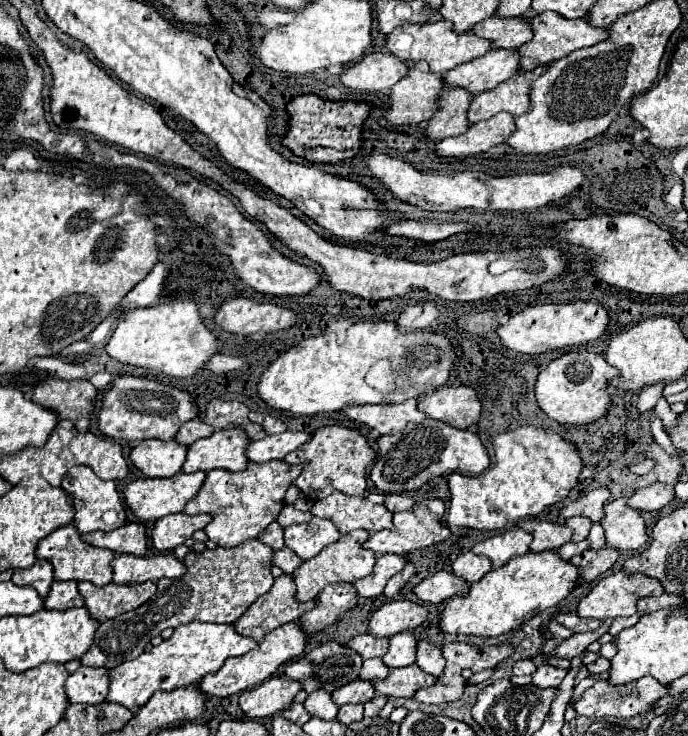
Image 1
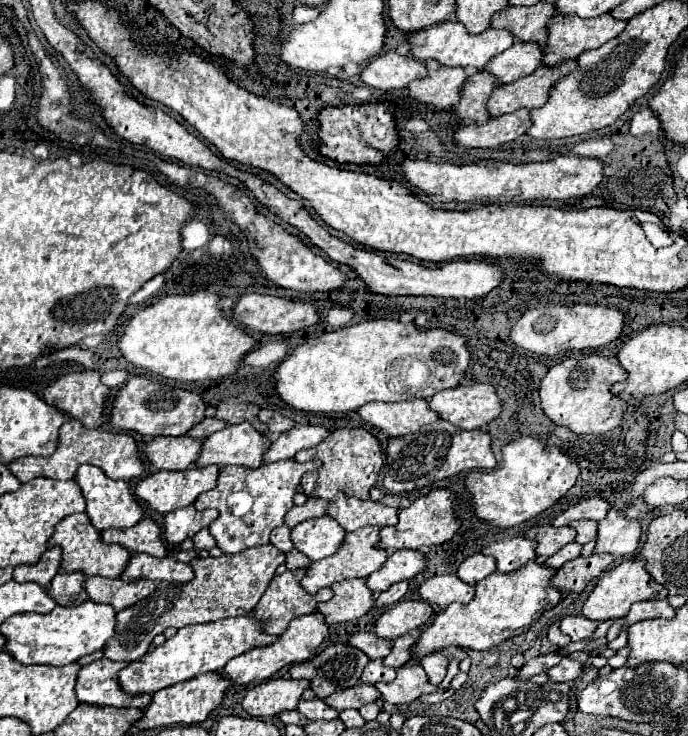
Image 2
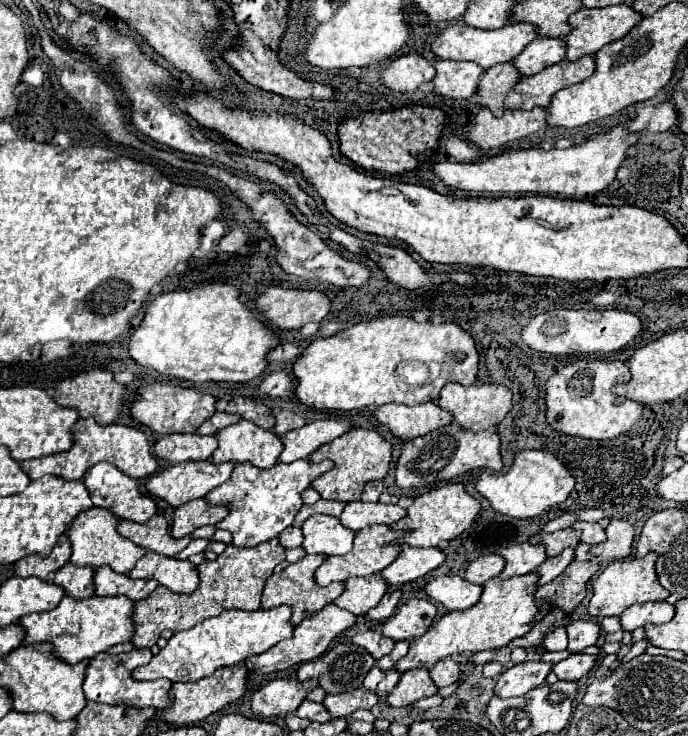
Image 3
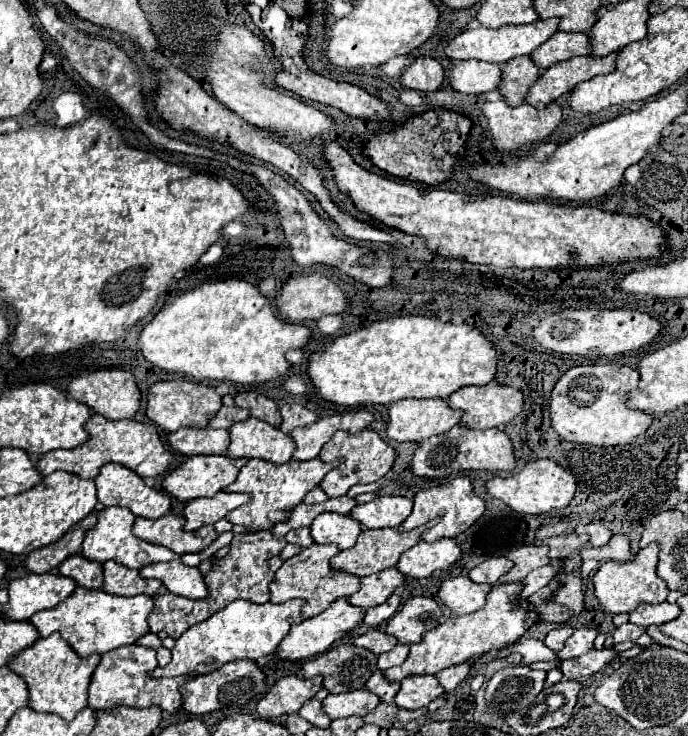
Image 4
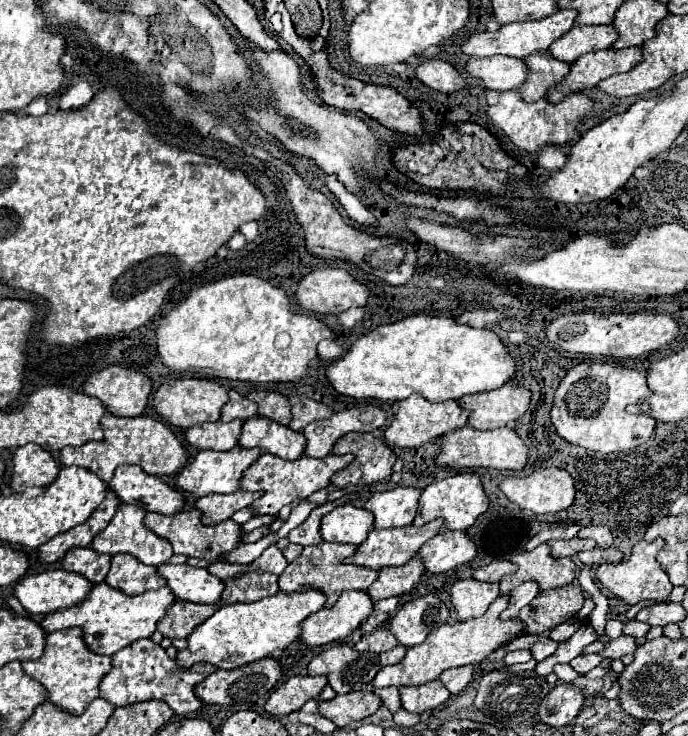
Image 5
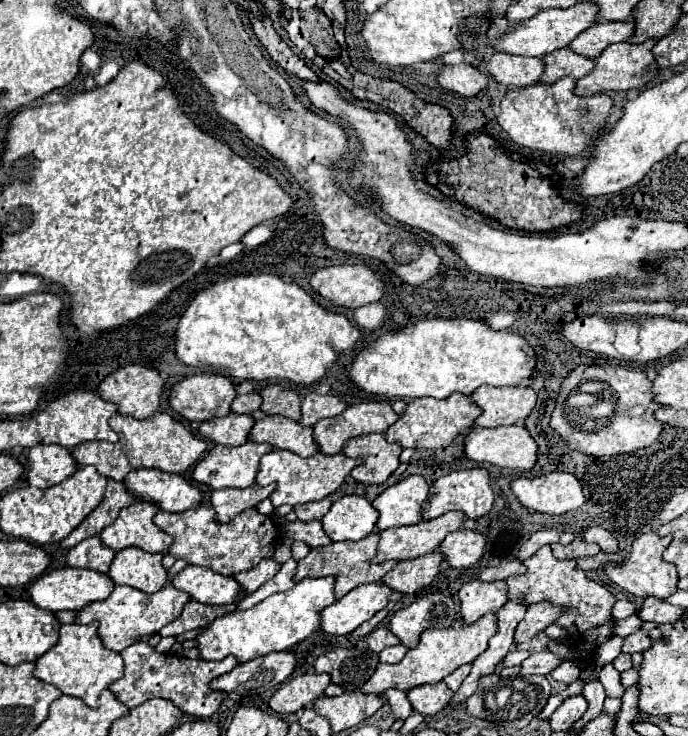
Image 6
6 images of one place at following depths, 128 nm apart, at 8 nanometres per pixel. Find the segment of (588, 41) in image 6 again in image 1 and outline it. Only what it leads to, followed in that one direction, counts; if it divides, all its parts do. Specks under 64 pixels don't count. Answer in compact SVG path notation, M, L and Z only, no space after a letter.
M492 48L484 56L442 74L442 80L446 86L458 86L470 94L478 94L498 86L514 74L518 74L518 52Z

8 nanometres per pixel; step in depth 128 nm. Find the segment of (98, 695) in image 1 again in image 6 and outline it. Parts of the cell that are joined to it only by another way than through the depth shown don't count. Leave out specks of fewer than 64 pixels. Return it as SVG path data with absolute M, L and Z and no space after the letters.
M136 642L124 648L120 656L124 660L124 676L116 680L116 684L108 686L108 690L114 692L116 700L120 700L128 708L136 708L150 698L166 698L184 714L190 714L196 718L210 718L214 712L218 712L218 706L224 694L210 690L210 682L212 678L218 678L236 666L236 658L232 656L220 662L190 660L174 654L160 654L148 642Z

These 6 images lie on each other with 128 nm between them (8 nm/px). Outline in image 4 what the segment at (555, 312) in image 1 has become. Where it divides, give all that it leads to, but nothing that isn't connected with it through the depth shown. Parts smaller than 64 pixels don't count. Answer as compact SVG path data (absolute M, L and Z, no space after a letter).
M562 310L546 316L540 326L532 330L532 336L540 346L560 354L614 356L650 344L658 332L660 322L636 310Z

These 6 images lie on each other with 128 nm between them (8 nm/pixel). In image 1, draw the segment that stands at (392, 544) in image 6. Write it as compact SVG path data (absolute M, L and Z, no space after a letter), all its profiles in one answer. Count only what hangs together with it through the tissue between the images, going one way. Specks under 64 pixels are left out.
M354 530L350 534L340 536L340 540L336 544L330 544L324 552L318 552L316 558L302 562L294 572L292 578L296 582L296 600L306 602L306 600L314 600L314 596L326 586L326 584L334 584L334 582L354 582L358 578L364 578L372 572L374 568L374 554L364 550L362 544L368 540L368 532L364 530Z

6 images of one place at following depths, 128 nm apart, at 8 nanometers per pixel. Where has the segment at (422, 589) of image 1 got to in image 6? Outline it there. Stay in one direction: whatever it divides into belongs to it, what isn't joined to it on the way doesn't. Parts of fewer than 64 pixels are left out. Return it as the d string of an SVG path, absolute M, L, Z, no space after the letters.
M470 580L462 584L462 588L458 590L458 598L464 622L472 624L486 612L496 612L504 606L504 600L508 600L508 584Z

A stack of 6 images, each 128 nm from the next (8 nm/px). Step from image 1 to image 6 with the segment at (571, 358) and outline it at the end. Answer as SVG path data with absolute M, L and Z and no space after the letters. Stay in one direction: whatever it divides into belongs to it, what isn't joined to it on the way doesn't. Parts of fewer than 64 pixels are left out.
M582 364L562 382L550 426L574 450L592 456L616 456L656 442L662 432L662 424L654 418L656 410L658 404L652 400L652 382L642 370Z

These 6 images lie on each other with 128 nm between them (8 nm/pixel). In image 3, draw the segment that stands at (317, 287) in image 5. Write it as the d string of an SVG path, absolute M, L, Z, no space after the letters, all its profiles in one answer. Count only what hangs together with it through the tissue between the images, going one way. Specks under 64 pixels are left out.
M270 286L256 298L256 310L280 330L298 330L308 322L324 320L330 312L330 300L316 290Z

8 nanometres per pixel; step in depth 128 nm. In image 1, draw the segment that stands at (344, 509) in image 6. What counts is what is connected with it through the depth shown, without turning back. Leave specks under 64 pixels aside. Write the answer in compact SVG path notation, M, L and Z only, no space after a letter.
M312 518L306 524L292 524L284 528L286 546L302 560L316 556L316 552L336 542L338 538L340 538L338 528L324 518Z

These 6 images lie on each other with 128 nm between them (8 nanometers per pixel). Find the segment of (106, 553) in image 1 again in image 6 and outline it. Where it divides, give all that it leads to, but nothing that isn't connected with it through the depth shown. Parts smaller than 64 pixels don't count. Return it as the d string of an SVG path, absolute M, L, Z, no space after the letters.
M132 502L120 510L118 518L110 526L102 530L102 544L116 552L136 546L150 554L166 554L172 544L172 536L164 534L152 522L156 512L158 508L152 502Z

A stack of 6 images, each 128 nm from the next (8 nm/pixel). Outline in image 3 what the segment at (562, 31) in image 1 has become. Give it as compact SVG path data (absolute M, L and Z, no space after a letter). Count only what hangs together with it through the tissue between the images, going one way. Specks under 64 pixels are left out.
M620 4L620 6L608 6L608 8L600 8L600 10L588 10L588 8L580 8L578 12L574 12L568 18L570 24L570 32L564 38L566 42L566 60L574 62L582 56L592 56L596 54L604 44L618 40L620 36L626 36L636 24L640 22L640 14L634 12L628 4Z

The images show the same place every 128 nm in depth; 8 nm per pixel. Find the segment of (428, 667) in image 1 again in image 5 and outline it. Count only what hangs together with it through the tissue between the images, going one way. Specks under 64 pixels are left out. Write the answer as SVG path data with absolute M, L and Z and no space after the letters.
M458 666L442 672L440 680L452 694L460 694L472 680L472 674L474 674L474 666Z

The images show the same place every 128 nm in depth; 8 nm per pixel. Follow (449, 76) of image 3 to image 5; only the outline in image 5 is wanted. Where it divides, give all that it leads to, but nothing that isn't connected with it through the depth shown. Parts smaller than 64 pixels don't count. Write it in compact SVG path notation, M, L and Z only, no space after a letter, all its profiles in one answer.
M490 56L490 58L472 58L464 70L482 82L488 90L516 90L526 80L528 68L520 58L510 56Z

